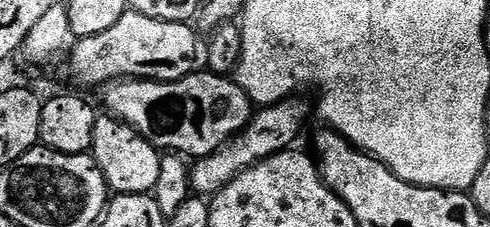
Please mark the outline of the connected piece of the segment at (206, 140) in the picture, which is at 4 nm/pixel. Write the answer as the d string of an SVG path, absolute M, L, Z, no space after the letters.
M195 70L191 72L189 76L185 76L179 80L132 80L127 78L105 85L103 92L106 92L102 96L103 102L106 103L105 111L113 116L114 119L122 121L122 123L128 125L129 128L136 129L138 133L140 133L149 144L154 145L155 148L159 150L165 150L165 148L167 148L170 152L183 152L184 155L190 156L189 158L207 156L216 151L220 146L224 146L224 142L228 142L232 137L246 129L246 124L252 115L252 101L250 95L239 86L237 79L231 78L230 76L218 76L209 70Z

